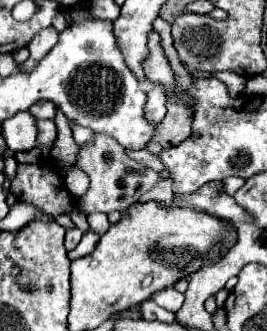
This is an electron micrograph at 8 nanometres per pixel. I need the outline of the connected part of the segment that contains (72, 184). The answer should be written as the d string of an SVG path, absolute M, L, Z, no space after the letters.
M69 173L69 177L65 177L65 189L73 195L83 195L87 187L89 179L85 179L83 173Z

